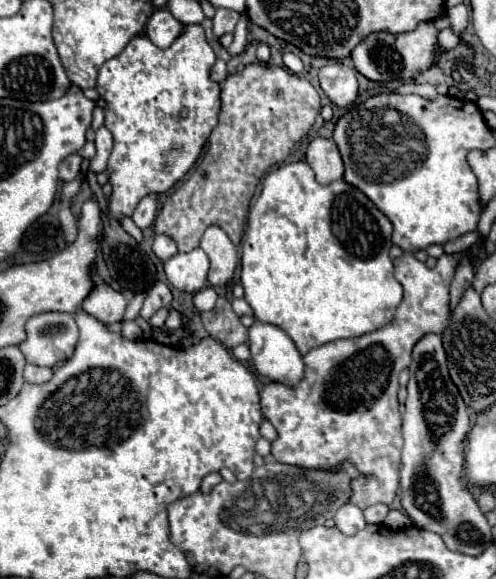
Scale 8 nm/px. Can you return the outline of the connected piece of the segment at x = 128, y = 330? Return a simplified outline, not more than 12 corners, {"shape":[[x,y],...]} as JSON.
{"shape":[[123,321],[121,329],[127,339],[141,339],[143,331],[135,321]]}

